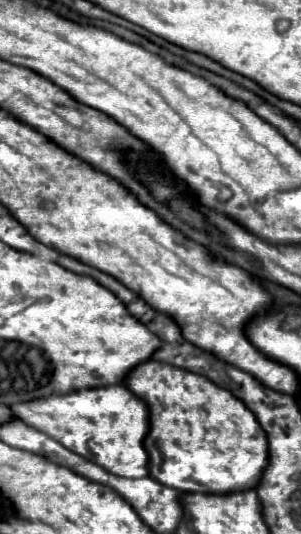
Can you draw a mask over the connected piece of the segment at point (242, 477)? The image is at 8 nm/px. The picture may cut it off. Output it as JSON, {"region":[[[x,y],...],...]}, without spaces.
{"region":[[[155,360],[137,366],[137,370],[125,378],[125,386],[149,402],[151,428],[145,438],[145,450],[149,454],[149,472],[153,480],[187,494],[233,494],[259,486],[263,470],[269,464],[267,438],[261,426],[257,426],[257,418],[253,418],[247,406],[239,398],[233,398],[229,390],[199,374],[189,374],[187,370],[177,370]]]}

